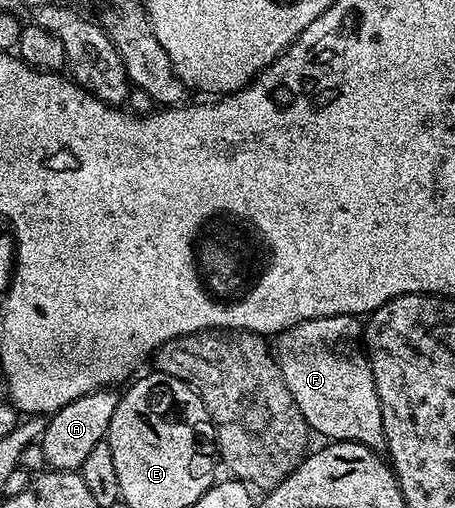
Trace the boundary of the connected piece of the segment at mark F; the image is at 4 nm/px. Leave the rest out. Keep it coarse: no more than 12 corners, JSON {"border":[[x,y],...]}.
{"border":[[355,316],[308,319],[274,355],[313,433],[387,444]]}

